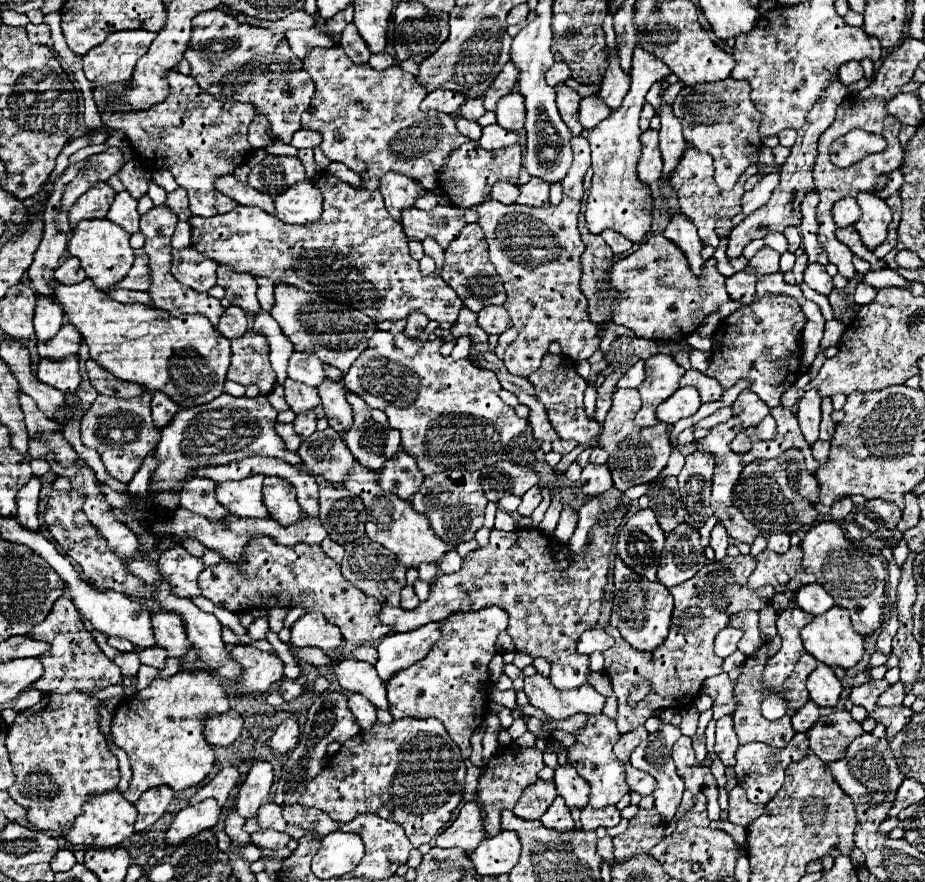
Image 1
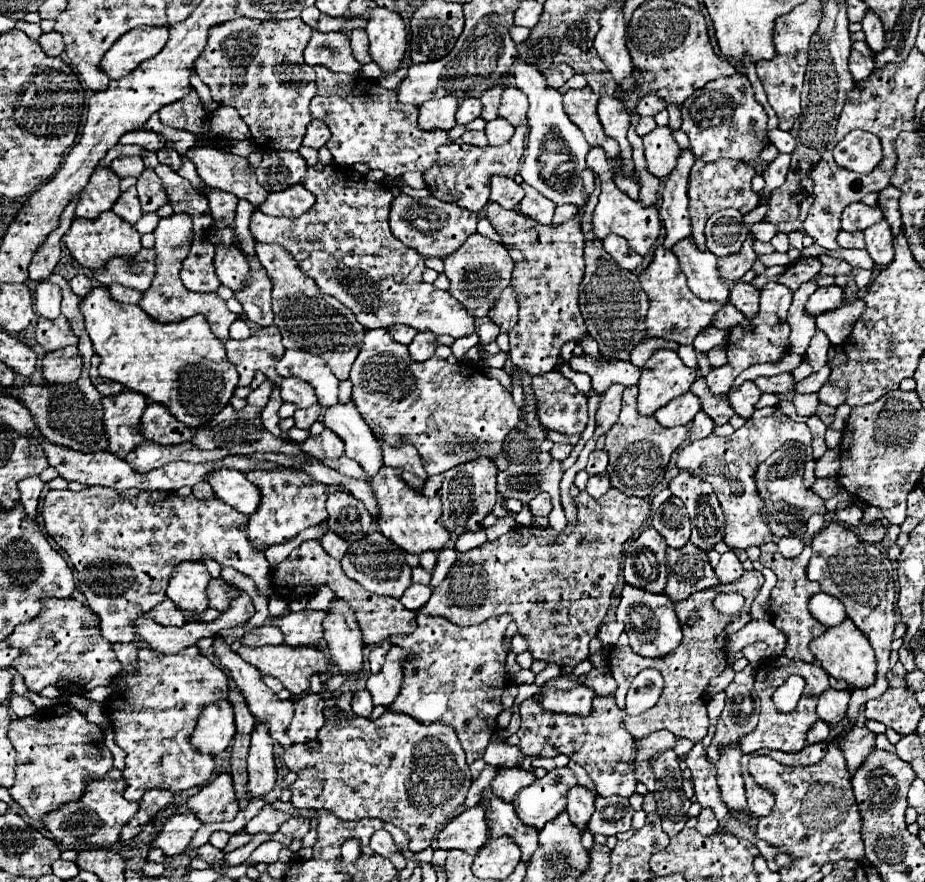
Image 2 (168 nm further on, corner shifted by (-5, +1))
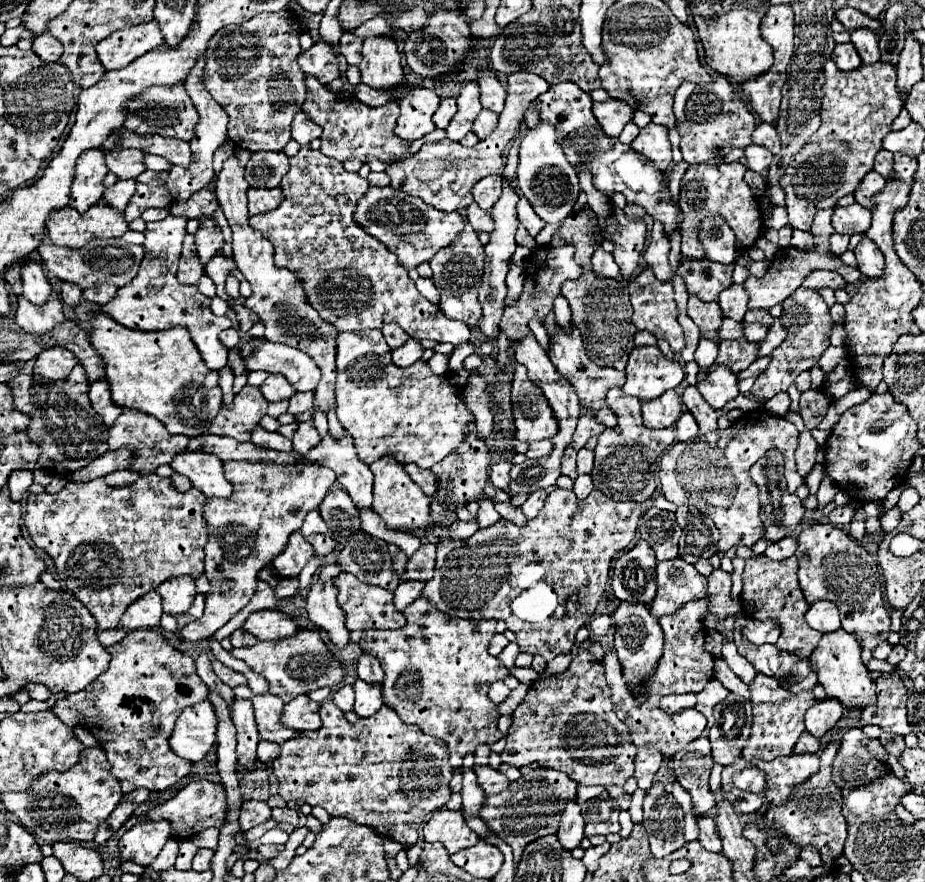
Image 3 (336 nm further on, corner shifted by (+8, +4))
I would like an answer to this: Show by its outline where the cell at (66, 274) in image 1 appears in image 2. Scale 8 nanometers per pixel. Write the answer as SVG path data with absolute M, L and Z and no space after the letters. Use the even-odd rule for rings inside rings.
M76 274L76 276L70 280L70 288L74 290L74 294L84 296L84 294L88 294L88 292L92 290L92 280L90 280L88 276L84 276L84 274Z

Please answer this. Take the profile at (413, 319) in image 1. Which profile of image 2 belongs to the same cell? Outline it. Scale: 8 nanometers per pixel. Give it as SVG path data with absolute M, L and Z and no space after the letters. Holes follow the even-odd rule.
M430 330L426 332L418 332L416 338L412 340L412 344L408 346L410 356L416 360L426 360L430 356L434 356L434 348L436 348L436 334L432 334Z

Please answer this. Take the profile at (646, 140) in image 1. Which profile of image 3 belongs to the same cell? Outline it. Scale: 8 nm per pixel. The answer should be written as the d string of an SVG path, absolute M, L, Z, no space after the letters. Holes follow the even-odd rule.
M649 123L631 143L631 147L637 153L645 155L649 161L653 161L659 171L667 171L671 167L671 143L667 139L667 133L667 127Z

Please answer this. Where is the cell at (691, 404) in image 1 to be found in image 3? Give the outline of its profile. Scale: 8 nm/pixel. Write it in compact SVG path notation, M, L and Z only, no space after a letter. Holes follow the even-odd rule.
M665 391L665 395L641 401L641 415L643 425L649 429L663 429L671 427L681 417L681 401L675 391Z

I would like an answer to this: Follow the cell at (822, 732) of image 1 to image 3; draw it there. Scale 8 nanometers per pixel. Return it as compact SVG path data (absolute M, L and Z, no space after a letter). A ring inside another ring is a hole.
M861 729L843 733L831 775L839 789L863 787L889 773L887 751L877 739L867 739Z

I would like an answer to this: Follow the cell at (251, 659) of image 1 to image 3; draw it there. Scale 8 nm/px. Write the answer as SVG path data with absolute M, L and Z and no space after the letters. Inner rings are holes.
M309 627L297 629L297 633L287 639L263 641L245 649L231 649L231 655L235 659L243 659L253 671L265 677L273 695L279 695L285 703L321 687L335 687L345 679L343 663L329 651L321 635Z

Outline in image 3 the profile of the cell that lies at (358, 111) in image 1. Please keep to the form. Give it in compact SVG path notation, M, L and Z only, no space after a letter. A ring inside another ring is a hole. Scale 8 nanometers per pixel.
M307 77L307 101L303 103L303 111L323 127L321 135L321 153L327 157L333 157L337 161L347 161L347 159L361 159L365 161L369 155L379 157L383 163L405 159L409 143L403 139L395 139L393 127L395 119L399 115L399 103L389 101L387 105L381 107L365 107L363 103L357 103L351 93L333 93L325 85L317 83L317 79Z

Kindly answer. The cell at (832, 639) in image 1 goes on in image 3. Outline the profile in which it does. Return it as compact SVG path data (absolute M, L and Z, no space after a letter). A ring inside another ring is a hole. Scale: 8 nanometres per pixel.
M839 629L833 631L831 635L823 635L819 645L811 653L809 661L811 661L811 669L819 677L819 685L825 687L829 699L837 699L847 709L863 709L867 705L877 703L875 681L871 679L867 667L861 661L861 647L857 639L853 639L853 635L849 635L847 631Z

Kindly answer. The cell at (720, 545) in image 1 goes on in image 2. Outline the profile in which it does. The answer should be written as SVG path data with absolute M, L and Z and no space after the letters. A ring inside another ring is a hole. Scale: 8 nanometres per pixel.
M728 550L726 554L720 556L720 562L716 564L714 572L720 578L720 582L726 584L726 582L734 582L736 578L740 578L744 568L742 568L742 562L736 558L734 550Z

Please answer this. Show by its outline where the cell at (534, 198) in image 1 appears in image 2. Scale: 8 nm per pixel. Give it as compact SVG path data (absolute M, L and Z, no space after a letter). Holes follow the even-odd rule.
M522 182L522 188L524 188L526 196L520 202L520 212L526 216L532 216L540 224L550 224L556 204L550 202L544 194L538 194L538 190L534 190L532 186L526 186L526 182Z

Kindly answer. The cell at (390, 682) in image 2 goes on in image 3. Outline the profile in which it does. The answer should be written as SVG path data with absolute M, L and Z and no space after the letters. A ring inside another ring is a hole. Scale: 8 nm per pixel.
M357 681L355 685L355 707L353 711L365 719L365 717L371 717L381 705L383 705L383 695L381 695L381 687L377 685L371 685L371 683L365 683L365 681Z

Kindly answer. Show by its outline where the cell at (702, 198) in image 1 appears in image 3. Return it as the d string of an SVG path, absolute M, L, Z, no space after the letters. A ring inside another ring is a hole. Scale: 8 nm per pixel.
M719 163L719 165L703 165L703 167L695 167L691 165L683 177L683 187L681 187L681 195L679 195L679 207L683 211L683 223L681 223L681 255L683 259L705 259L705 249L699 241L699 229L705 217L709 215L721 215L727 225L731 227L731 231L735 233L735 247L737 251L747 251L755 245L755 241L761 237L763 233L763 219L761 219L761 211L759 211L759 203L751 191L751 187L745 183L743 175L745 175L747 167L743 163Z

